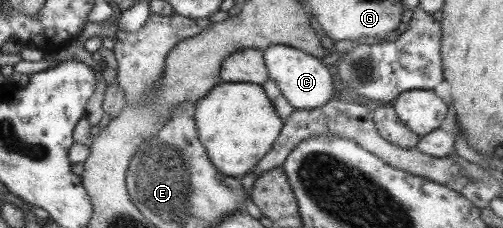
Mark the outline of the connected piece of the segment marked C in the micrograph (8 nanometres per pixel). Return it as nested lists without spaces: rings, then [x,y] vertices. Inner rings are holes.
[[[285,45],[268,46],[262,52],[262,59],[268,79],[275,83],[293,110],[315,109],[333,99],[333,79],[329,75],[327,61],[317,60],[307,53]]]

